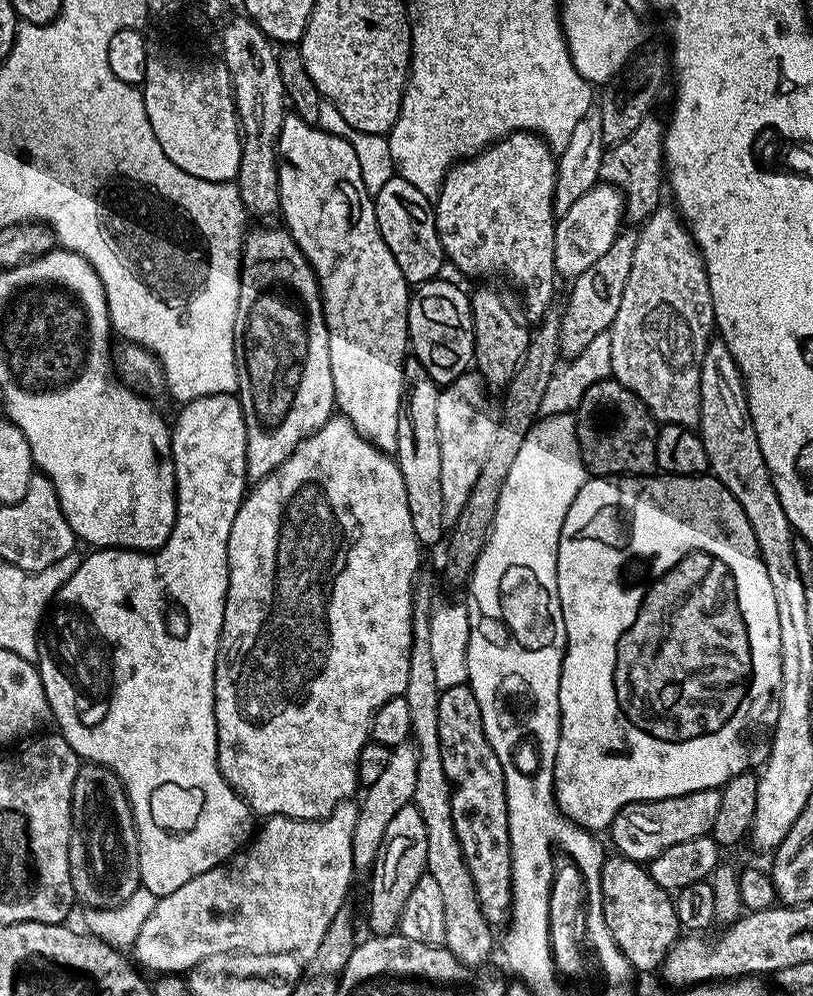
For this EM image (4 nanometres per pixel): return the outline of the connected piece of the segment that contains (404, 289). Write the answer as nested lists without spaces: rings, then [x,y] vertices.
[[[288,114],[285,115],[282,122],[276,151],[278,153],[278,186],[280,187],[279,215],[284,216],[283,227],[287,228],[288,233],[294,238],[294,242],[302,250],[304,257],[310,262],[310,266],[316,272],[316,280],[320,283],[320,300],[324,303],[324,321],[330,346],[330,370],[334,374],[336,408],[376,448],[381,448],[383,452],[389,454],[395,453],[398,442],[398,416],[405,403],[403,366],[406,353],[410,348],[408,343],[408,301],[410,299],[408,279],[404,277],[402,270],[398,270],[398,262],[394,262],[394,254],[390,254],[390,246],[386,246],[386,242],[378,230],[373,193],[368,192],[362,182],[362,174],[358,170],[358,157],[354,154],[354,146],[350,146],[347,138],[325,132],[317,125],[302,122],[302,118],[298,115]]]

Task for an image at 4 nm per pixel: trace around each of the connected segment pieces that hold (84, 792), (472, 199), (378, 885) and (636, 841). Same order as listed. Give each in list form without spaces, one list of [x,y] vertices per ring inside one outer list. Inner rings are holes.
[[[81,763],[72,791],[70,878],[77,901],[88,908],[117,908],[140,882],[140,843],[122,782],[106,766]]]
[[[511,132],[477,156],[470,156],[452,165],[444,179],[440,197],[434,201],[440,245],[450,264],[461,268],[468,276],[509,272],[520,283],[524,291],[524,304],[535,318],[543,317],[549,311],[548,303],[558,283],[554,266],[554,234],[558,213],[552,205],[557,159],[557,153],[536,133]]]
[[[413,803],[402,806],[394,818],[390,818],[390,826],[384,831],[384,846],[378,857],[372,876],[372,893],[368,896],[368,924],[376,934],[392,934],[397,931],[402,914],[402,906],[406,906],[406,898],[410,898],[410,890],[418,886],[420,879],[426,875],[426,826],[422,822],[422,814],[418,814]]]
[[[707,788],[681,796],[671,796],[661,800],[640,800],[627,806],[612,819],[610,835],[616,843],[615,851],[628,860],[647,862],[658,858],[662,850],[678,846],[678,842],[690,842],[690,838],[707,836],[718,815],[720,794],[717,789]]]

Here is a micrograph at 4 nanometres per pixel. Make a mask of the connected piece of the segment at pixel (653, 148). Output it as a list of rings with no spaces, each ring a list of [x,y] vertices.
[[[646,118],[629,138],[607,147],[604,151],[599,176],[603,183],[611,184],[624,193],[625,219],[638,226],[661,207],[660,190],[664,187],[664,134],[665,129]]]

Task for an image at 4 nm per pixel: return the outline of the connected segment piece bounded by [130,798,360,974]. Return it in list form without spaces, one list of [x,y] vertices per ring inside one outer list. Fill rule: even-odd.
[[[349,798],[334,806],[332,813],[321,820],[267,817],[263,821],[264,829],[261,832],[259,829],[246,847],[227,861],[226,866],[206,870],[206,874],[190,878],[186,886],[178,886],[174,894],[157,899],[150,918],[142,922],[142,930],[138,930],[138,938],[131,946],[135,963],[141,969],[149,968],[153,974],[184,974],[202,962],[202,958],[223,952],[291,952],[304,958],[312,956],[314,950],[322,946],[322,938],[326,938],[334,914],[338,914],[347,901],[344,899],[354,877],[352,843],[359,813],[357,801]]]

